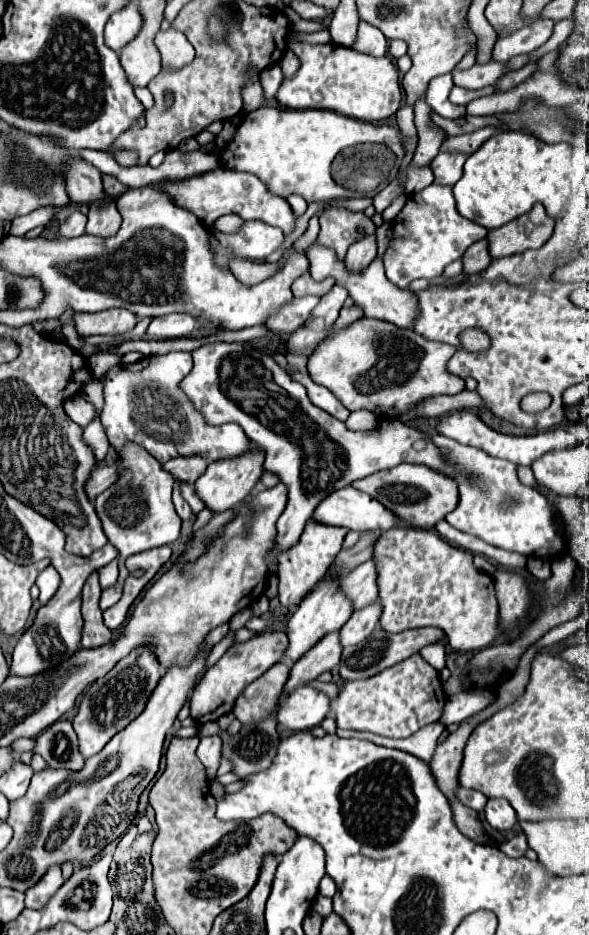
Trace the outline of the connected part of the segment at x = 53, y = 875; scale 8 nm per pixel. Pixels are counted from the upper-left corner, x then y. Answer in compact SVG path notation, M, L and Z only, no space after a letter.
M50 868L44 874L44 878L26 892L26 908L32 908L32 910L44 908L44 904L48 904L48 900L58 892L60 884L64 884L60 868Z

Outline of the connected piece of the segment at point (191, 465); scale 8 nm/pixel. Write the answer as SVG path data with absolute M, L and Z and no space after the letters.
M176 456L164 464L164 470L168 470L174 478L194 484L200 474L206 470L208 460L204 456Z

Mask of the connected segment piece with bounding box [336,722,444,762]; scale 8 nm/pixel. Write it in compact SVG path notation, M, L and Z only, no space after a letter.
M440 722L428 724L422 730L418 730L416 734L402 738L402 740L394 740L394 738L384 738L378 734L370 734L370 732L354 732L354 730L336 730L338 736L342 738L360 738L360 740L368 740L374 742L378 746L388 746L388 748L398 748L404 752L410 752L414 756L418 756L424 762L430 762L432 752L436 748L436 738L444 732L444 726Z

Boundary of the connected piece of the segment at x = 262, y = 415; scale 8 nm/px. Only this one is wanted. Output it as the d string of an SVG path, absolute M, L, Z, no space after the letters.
M210 342L192 350L194 368L180 384L180 390L202 412L208 424L238 422L248 438L266 452L264 468L276 472L288 486L288 504L276 524L276 558L268 564L268 574L276 570L278 554L296 546L304 524L312 518L314 508L334 490L374 472L392 468L400 462L428 464L458 482L462 476L446 464L440 450L428 440L424 450L414 450L414 442L422 434L400 420L384 420L380 428L370 432L352 432L344 422L314 406L300 382L294 382L272 356L246 348L238 342Z

